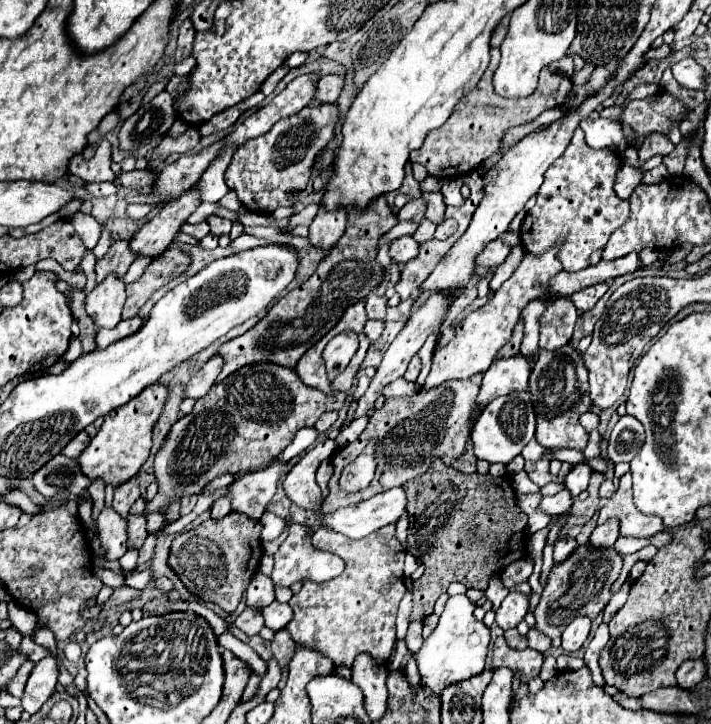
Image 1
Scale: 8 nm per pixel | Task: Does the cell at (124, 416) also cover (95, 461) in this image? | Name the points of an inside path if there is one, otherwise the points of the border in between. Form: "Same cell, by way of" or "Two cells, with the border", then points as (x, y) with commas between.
Same cell, by way of (108, 446)

